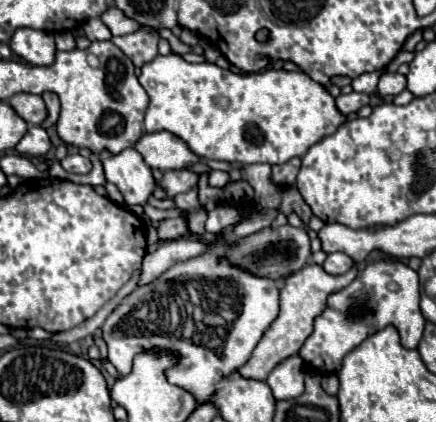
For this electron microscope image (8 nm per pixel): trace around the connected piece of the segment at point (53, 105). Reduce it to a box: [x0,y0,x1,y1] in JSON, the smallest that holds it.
[42,92,60,128]

